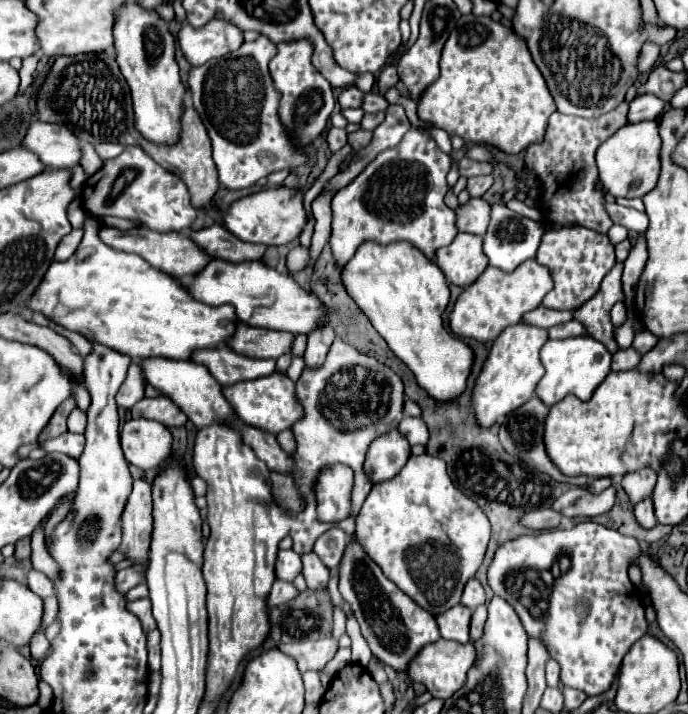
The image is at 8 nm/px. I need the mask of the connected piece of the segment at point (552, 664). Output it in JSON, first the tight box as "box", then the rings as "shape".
{"box":[547,660,559,688],"shape":[[[555,660],[547,662],[547,686],[557,688],[559,686],[559,664]]]}

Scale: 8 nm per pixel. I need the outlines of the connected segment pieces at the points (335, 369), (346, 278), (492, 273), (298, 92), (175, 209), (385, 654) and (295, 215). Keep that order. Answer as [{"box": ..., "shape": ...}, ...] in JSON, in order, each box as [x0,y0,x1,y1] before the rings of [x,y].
[{"box":[289,340,403,554],"shape":[[[333,340],[325,362],[317,368],[305,368],[301,372],[297,380],[297,398],[299,404],[305,408],[305,416],[293,426],[293,434],[297,440],[297,452],[293,454],[293,478],[305,501],[305,509],[296,515],[295,526],[291,528],[289,536],[293,538],[293,550],[297,554],[307,554],[313,550],[315,540],[333,526],[341,526],[347,534],[355,532],[353,516],[341,522],[317,520],[317,501],[313,486],[319,472],[327,466],[345,464],[353,468],[353,510],[357,512],[373,486],[363,470],[367,448],[377,436],[389,432],[391,428],[397,428],[403,420],[403,382],[389,366],[361,354],[355,346],[349,346],[343,340]]]},{"box":[341,242,475,400],"shape":[[[365,242],[341,270],[341,280],[373,328],[385,338],[393,354],[413,372],[417,384],[433,400],[457,400],[457,396],[465,392],[475,356],[473,350],[449,334],[443,324],[443,312],[451,294],[435,262],[405,242],[387,246]]]},{"box":[449,260,553,342],"shape":[[[525,260],[513,272],[503,272],[499,268],[489,266],[479,276],[479,280],[467,286],[463,294],[457,298],[455,308],[451,312],[451,320],[449,320],[451,330],[465,338],[491,342],[501,334],[505,326],[517,324],[525,312],[535,310],[551,288],[553,288],[553,278],[551,278],[549,268],[541,266],[535,260]]]},{"box":[269,38,335,146],"shape":[[[309,38],[293,40],[293,42],[281,42],[277,44],[277,54],[269,64],[275,88],[281,92],[281,122],[291,132],[293,142],[299,146],[311,144],[315,136],[325,128],[329,114],[335,108],[335,96],[331,84],[323,78],[323,74],[311,64],[313,56],[313,42]]]},{"box":[83,146,197,232],"shape":[[[127,146],[117,158],[107,160],[103,168],[89,178],[89,182],[83,186],[83,208],[97,218],[127,218],[158,232],[187,232],[197,214],[197,210],[191,206],[185,182],[161,168],[139,146]]]},{"box":[339,542,441,674],"shape":[[[359,542],[349,544],[339,566],[339,592],[351,604],[351,610],[361,626],[361,634],[367,640],[375,658],[391,666],[395,672],[407,674],[409,662],[427,644],[437,642],[441,636],[437,632],[435,618],[417,606],[409,596],[405,596],[381,568],[365,556]]]},{"box":[225,186,309,246],"shape":[[[287,186],[265,188],[261,192],[249,194],[231,204],[225,216],[225,228],[245,242],[255,242],[265,246],[285,246],[301,236],[309,220],[309,212],[303,206],[303,196],[305,192]]]}]

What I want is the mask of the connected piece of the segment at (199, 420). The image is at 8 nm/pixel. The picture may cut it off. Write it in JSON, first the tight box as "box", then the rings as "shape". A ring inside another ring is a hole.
{"box":[139,358,233,428],"shape":[[[165,358],[139,360],[139,364],[147,376],[147,382],[159,394],[165,394],[167,398],[171,398],[197,428],[203,428],[215,420],[223,422],[231,418],[233,414],[231,404],[225,400],[221,384],[211,376],[211,372],[205,366],[195,364],[191,360],[165,360]]]}

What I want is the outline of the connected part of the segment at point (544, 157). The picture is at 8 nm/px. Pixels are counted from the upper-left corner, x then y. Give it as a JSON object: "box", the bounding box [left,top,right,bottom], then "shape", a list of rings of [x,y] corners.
{"box":[525,102,629,234],"shape":[[[621,102],[615,110],[605,116],[585,120],[577,116],[565,116],[555,112],[549,118],[545,140],[541,144],[531,144],[525,150],[525,168],[535,172],[541,182],[541,214],[547,224],[579,224],[605,234],[613,222],[605,210],[603,192],[595,188],[599,178],[595,166],[595,152],[611,134],[627,124],[629,102]]]}

